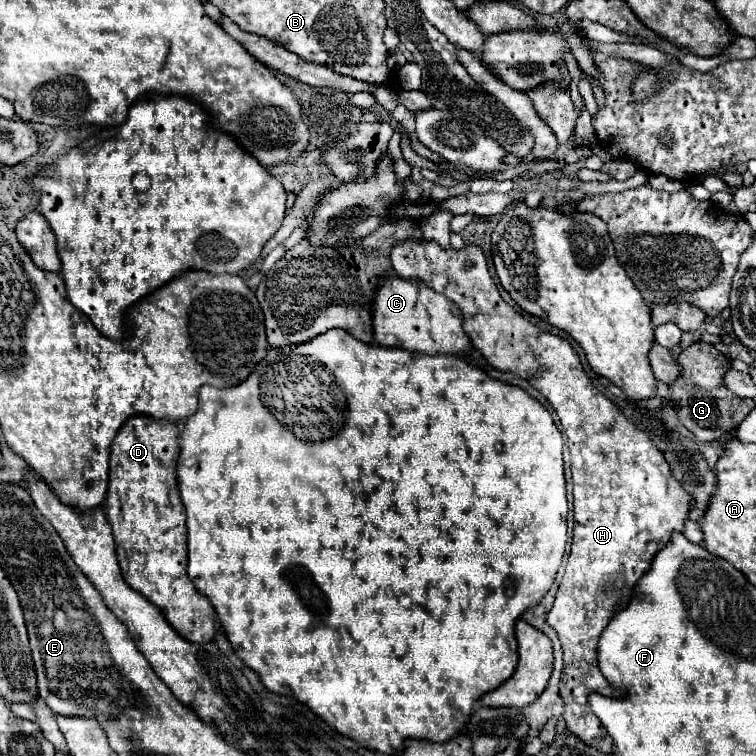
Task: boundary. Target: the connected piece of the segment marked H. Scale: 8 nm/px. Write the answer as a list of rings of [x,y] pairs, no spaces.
[[[403,240],[393,244],[391,262],[397,276],[423,280],[431,288],[433,284],[447,284],[443,294],[459,306],[463,314],[463,330],[471,338],[473,346],[495,368],[515,372],[521,378],[529,380],[559,414],[571,450],[575,526],[571,554],[567,558],[565,574],[561,578],[555,604],[547,614],[547,624],[557,632],[563,646],[563,680],[559,684],[559,690],[565,704],[563,718],[567,722],[567,728],[575,732],[585,744],[611,752],[611,738],[607,738],[607,730],[603,728],[601,720],[591,712],[587,702],[587,694],[591,692],[619,696],[619,690],[615,690],[605,680],[597,666],[597,640],[611,616],[615,616],[615,612],[625,608],[625,604],[629,602],[633,584],[647,572],[655,552],[659,552],[659,548],[667,544],[673,530],[683,532],[683,520],[687,518],[687,512],[691,508],[691,496],[671,476],[669,464],[663,458],[663,454],[651,444],[649,432],[643,432],[639,426],[635,426],[617,404],[613,404],[609,398],[595,390],[591,378],[583,370],[581,358],[575,352],[575,348],[559,334],[545,332],[543,336],[543,330],[539,330],[537,324],[529,322],[523,314],[519,314],[511,304],[507,304],[501,298],[487,270],[485,254],[479,246],[467,244],[461,250],[455,250],[443,248],[433,240]]]

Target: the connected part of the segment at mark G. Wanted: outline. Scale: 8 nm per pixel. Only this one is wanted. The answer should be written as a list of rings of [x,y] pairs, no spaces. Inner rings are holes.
[[[693,342],[685,348],[677,362],[681,366],[681,374],[669,384],[671,402],[677,418],[681,424],[699,440],[699,442],[713,442],[719,440],[725,432],[737,428],[747,414],[755,408],[753,400],[743,400],[723,386],[723,374],[727,372],[727,358],[713,346],[705,342]]]

